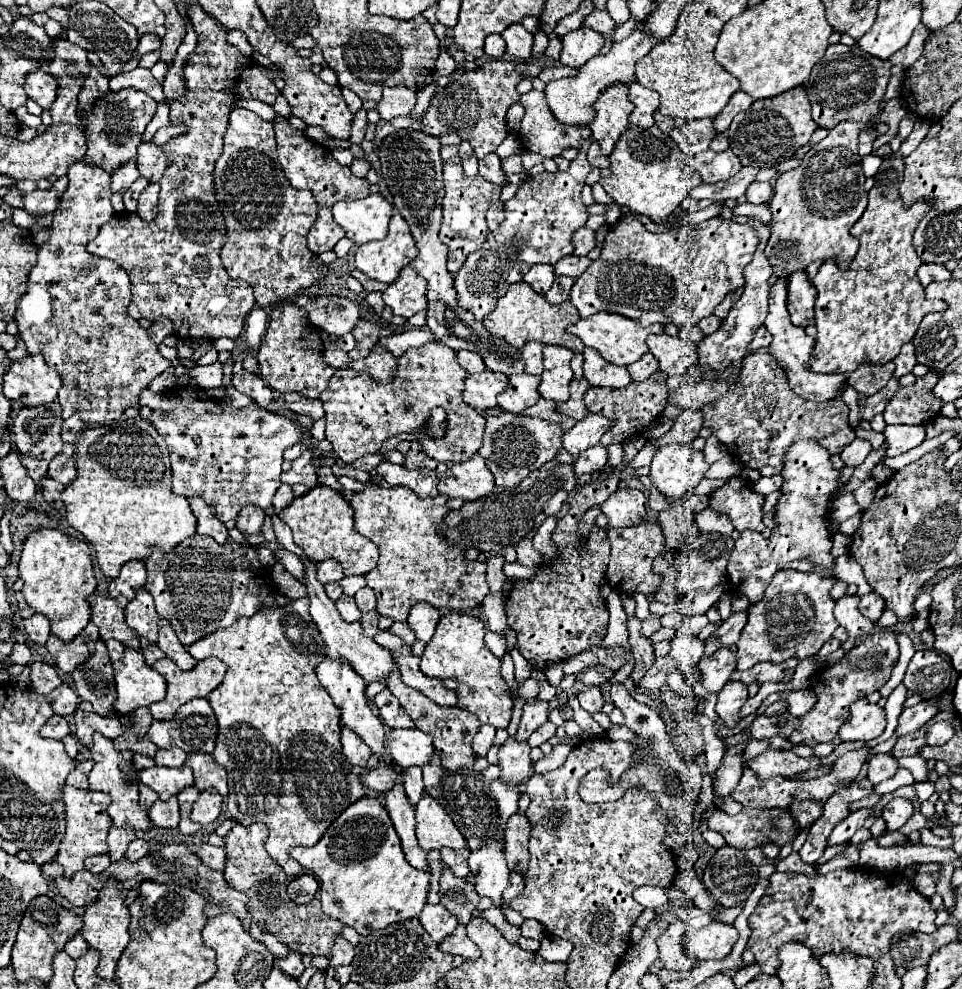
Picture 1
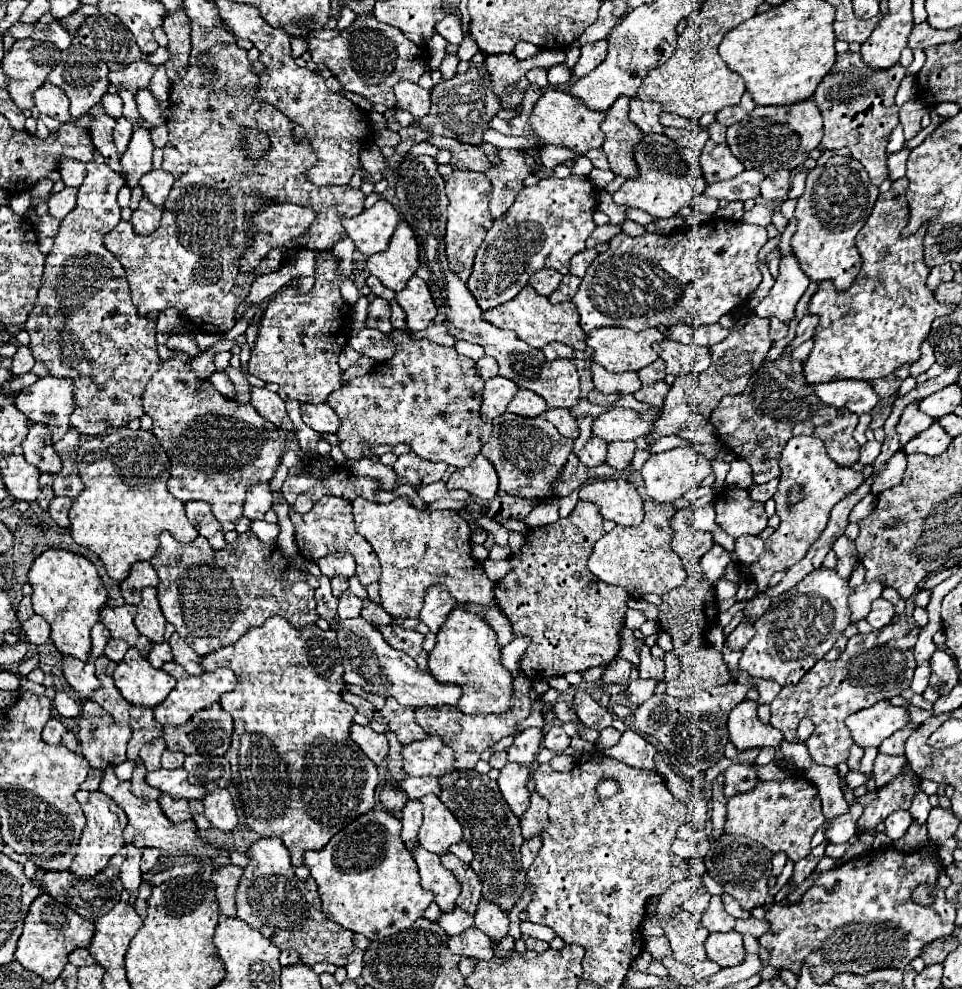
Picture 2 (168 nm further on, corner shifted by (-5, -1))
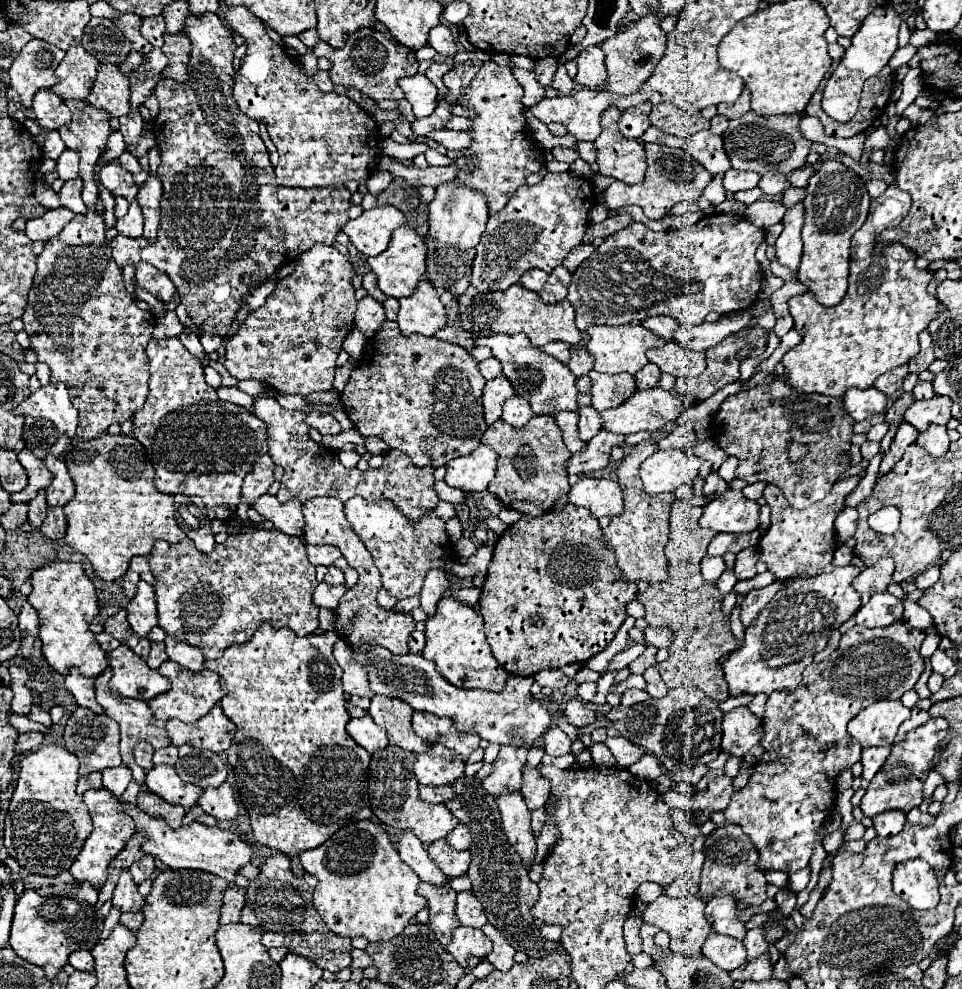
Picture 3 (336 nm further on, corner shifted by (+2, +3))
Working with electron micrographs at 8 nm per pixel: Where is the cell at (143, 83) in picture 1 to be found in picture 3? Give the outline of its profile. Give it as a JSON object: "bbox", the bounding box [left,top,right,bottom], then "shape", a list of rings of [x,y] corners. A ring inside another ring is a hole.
{"bbox":[21,100,155,440],"shape":[[[73,100],[67,102],[73,118],[69,124],[61,126],[61,140],[69,150],[81,154],[79,160],[79,178],[83,180],[83,200],[87,206],[85,214],[75,214],[65,228],[45,244],[45,250],[37,256],[37,274],[33,292],[29,292],[29,304],[21,316],[25,332],[31,340],[31,350],[37,350],[39,362],[45,362],[51,368],[51,382],[65,382],[69,386],[71,402],[79,410],[77,436],[91,440],[107,432],[113,422],[123,424],[131,420],[133,414],[145,404],[147,398],[147,356],[145,346],[151,340],[155,318],[149,310],[141,310],[133,304],[131,294],[125,290],[121,268],[113,262],[107,238],[105,238],[105,220],[103,214],[95,210],[99,198],[99,188],[95,180],[95,166],[101,156],[101,150],[107,144],[109,136],[109,118],[111,114],[103,108],[95,108],[87,102]]]}

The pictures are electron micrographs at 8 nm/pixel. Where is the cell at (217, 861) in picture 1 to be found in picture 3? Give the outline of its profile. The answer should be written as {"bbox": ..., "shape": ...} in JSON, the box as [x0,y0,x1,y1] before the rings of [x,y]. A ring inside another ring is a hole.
{"bbox":[221,874,247,924],"shape":[[[237,874],[235,882],[223,892],[223,906],[221,906],[221,924],[229,924],[229,922],[239,922],[239,914],[241,908],[245,906],[245,886],[247,886],[247,878]]]}

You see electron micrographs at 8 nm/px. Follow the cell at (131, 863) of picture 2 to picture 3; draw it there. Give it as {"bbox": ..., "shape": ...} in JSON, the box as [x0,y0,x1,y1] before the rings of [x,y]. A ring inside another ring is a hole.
{"bbox":[113,868,143,912],"shape":[[[123,868],[119,874],[119,882],[113,892],[113,906],[121,908],[121,912],[137,912],[143,906],[143,896],[139,894],[127,868]]]}

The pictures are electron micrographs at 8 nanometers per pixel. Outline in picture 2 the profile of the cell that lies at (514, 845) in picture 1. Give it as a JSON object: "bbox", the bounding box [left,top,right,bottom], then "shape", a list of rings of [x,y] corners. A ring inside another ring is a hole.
{"bbox":[520,792,548,838],"shape":[[[534,792],[530,796],[530,808],[522,816],[520,826],[522,826],[524,838],[532,838],[532,836],[540,834],[548,826],[548,800],[540,798],[540,794]]]}

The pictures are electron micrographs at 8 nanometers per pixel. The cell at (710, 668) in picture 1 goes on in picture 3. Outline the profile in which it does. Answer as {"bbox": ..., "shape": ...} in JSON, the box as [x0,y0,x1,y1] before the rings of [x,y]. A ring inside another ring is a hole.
{"bbox":[741,582,783,628],"shape":[[[773,582],[773,584],[769,584],[769,586],[761,588],[761,590],[751,590],[751,592],[743,598],[743,604],[741,604],[741,622],[743,622],[745,628],[751,626],[751,624],[757,620],[757,616],[761,614],[761,610],[769,604],[769,600],[771,600],[771,598],[775,596],[775,592],[781,590],[781,588],[783,588],[783,584]]]}

